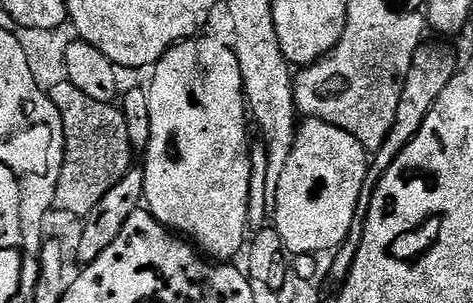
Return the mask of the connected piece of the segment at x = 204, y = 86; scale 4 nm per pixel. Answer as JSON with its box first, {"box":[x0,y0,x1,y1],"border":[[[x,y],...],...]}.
{"box":[144,35,256,262],"border":[[[202,35],[179,40],[153,65],[154,77],[148,87],[152,138],[144,149],[144,204],[165,228],[189,238],[207,257],[230,262],[241,248],[243,251],[248,240],[246,215],[256,172],[250,169],[250,156],[246,153],[248,109],[242,95],[240,62],[236,62],[236,54],[229,43],[221,44]]]}

